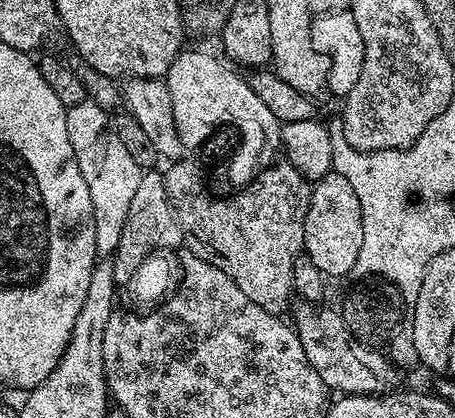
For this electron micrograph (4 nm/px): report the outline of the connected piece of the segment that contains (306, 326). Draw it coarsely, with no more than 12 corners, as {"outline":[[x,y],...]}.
{"outline":[[341,310],[292,311],[308,365],[331,392],[383,394],[396,374]]}

